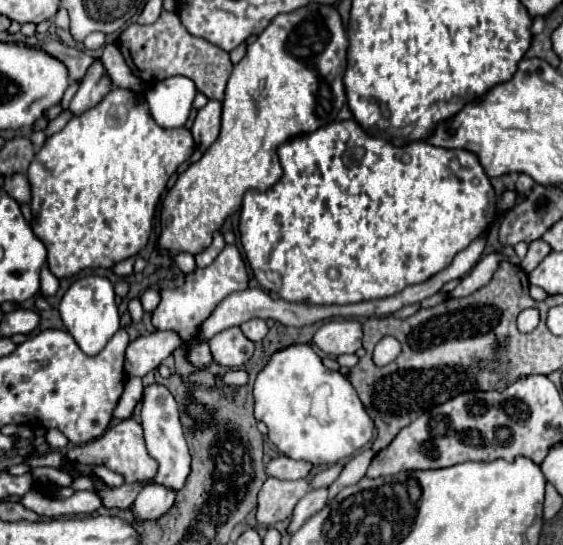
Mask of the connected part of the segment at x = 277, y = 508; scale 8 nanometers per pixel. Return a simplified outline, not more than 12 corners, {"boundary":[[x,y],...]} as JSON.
{"boundary":[[266,477],[256,519],[274,525],[306,495],[306,479]]}

